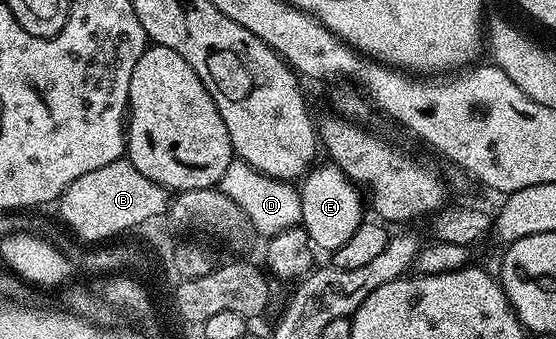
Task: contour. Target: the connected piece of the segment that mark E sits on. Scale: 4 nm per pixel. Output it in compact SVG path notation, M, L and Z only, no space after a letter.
M324 162L322 166L318 164L309 169L308 175L303 177L299 185L299 190L302 202L300 224L315 249L320 248L326 254L336 252L364 222L363 193L336 164Z

